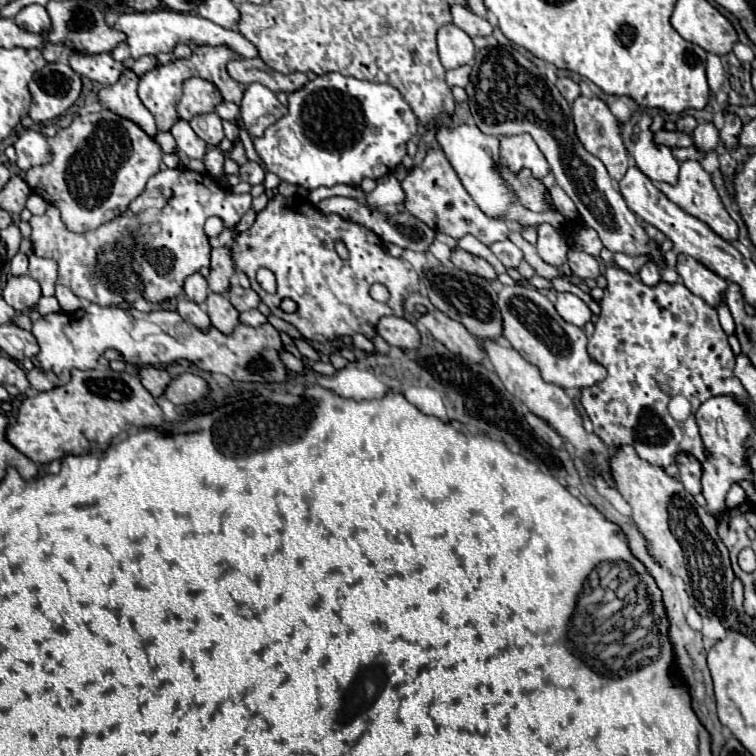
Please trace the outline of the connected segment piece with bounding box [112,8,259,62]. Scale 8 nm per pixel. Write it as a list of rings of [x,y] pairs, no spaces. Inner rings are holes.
[[[154,10],[154,12],[126,12],[118,18],[118,22],[114,24],[118,26],[118,30],[126,32],[126,42],[122,42],[122,46],[116,46],[112,50],[112,56],[120,62],[128,62],[128,60],[138,60],[140,56],[158,56],[160,52],[170,54],[178,44],[188,44],[188,46],[228,46],[232,52],[240,54],[242,58],[254,58],[258,56],[255,46],[252,46],[238,30],[228,30],[222,26],[216,26],[214,22],[196,16],[196,14],[182,14],[182,12],[174,12],[174,10]]]

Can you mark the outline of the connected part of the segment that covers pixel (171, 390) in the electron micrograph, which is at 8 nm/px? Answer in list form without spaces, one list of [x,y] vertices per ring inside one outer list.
[[[184,372],[172,378],[172,382],[166,386],[164,398],[170,400],[172,404],[186,404],[186,402],[200,400],[206,392],[208,392],[208,384],[204,378]]]

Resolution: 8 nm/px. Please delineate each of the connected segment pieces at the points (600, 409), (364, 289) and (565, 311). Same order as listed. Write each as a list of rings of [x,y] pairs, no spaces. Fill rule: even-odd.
[[[618,266],[606,268],[608,286],[604,290],[604,298],[600,300],[600,316],[596,322],[594,334],[588,338],[588,354],[594,362],[602,364],[608,372],[604,382],[588,386],[582,390],[580,402],[594,424],[594,432],[602,438],[608,448],[618,448],[622,444],[630,444],[636,448],[638,456],[656,466],[670,466],[676,460],[678,452],[688,452],[702,462],[706,458],[706,450],[702,446],[698,426],[694,420],[694,412],[698,406],[712,396],[732,394],[744,404],[752,404],[748,392],[734,376],[734,352],[728,344],[728,336],[724,334],[718,322],[718,310],[686,290],[684,284],[668,284],[658,282],[656,286],[646,286],[640,278],[620,270]],[[682,394],[692,402],[692,416],[684,422],[676,422],[668,412],[668,402],[672,396]]]
[[[274,194],[268,200],[268,206],[258,212],[254,224],[246,230],[240,232],[232,238],[232,242],[228,244],[232,250],[232,260],[234,266],[244,272],[252,284],[252,290],[258,292],[260,300],[272,310],[274,316],[282,318],[284,322],[292,324],[306,340],[310,342],[326,342],[326,340],[336,340],[340,336],[352,336],[356,332],[362,332],[366,338],[372,338],[376,334],[376,322],[382,316],[402,316],[402,302],[412,294],[420,290],[420,280],[416,270],[410,266],[410,262],[406,262],[404,258],[394,258],[390,256],[384,248],[382,242],[376,234],[372,234],[370,230],[366,230],[360,224],[354,224],[350,220],[344,220],[338,214],[322,214],[310,200],[306,198],[284,198],[282,194]],[[340,238],[350,256],[346,260],[342,260],[336,250],[334,250],[334,240]],[[260,266],[270,268],[276,274],[278,280],[278,292],[276,294],[268,294],[260,288],[260,284],[256,282],[256,270]],[[372,284],[382,284],[388,288],[390,292],[390,300],[380,304],[376,300],[372,300],[372,296],[368,294]],[[290,296],[296,304],[298,310],[294,314],[284,314],[280,310],[280,300]]]
[[[558,292],[558,294],[556,294],[556,304],[554,304],[554,308],[558,310],[558,314],[560,314],[566,322],[570,322],[570,324],[574,324],[574,326],[580,326],[580,328],[592,318],[590,308],[588,308],[578,296],[574,296],[574,294],[570,294],[570,292]]]

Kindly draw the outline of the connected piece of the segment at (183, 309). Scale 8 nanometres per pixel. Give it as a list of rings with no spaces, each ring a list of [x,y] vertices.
[[[178,300],[178,314],[180,314],[186,322],[198,326],[200,330],[208,330],[208,328],[210,328],[210,318],[208,318],[208,314],[206,314],[196,302]]]

